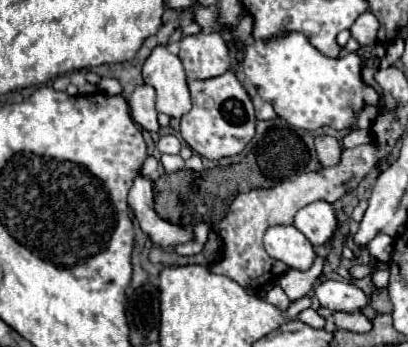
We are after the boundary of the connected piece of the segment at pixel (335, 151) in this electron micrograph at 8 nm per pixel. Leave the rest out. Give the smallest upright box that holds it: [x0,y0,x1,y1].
[316,136,342,166]

